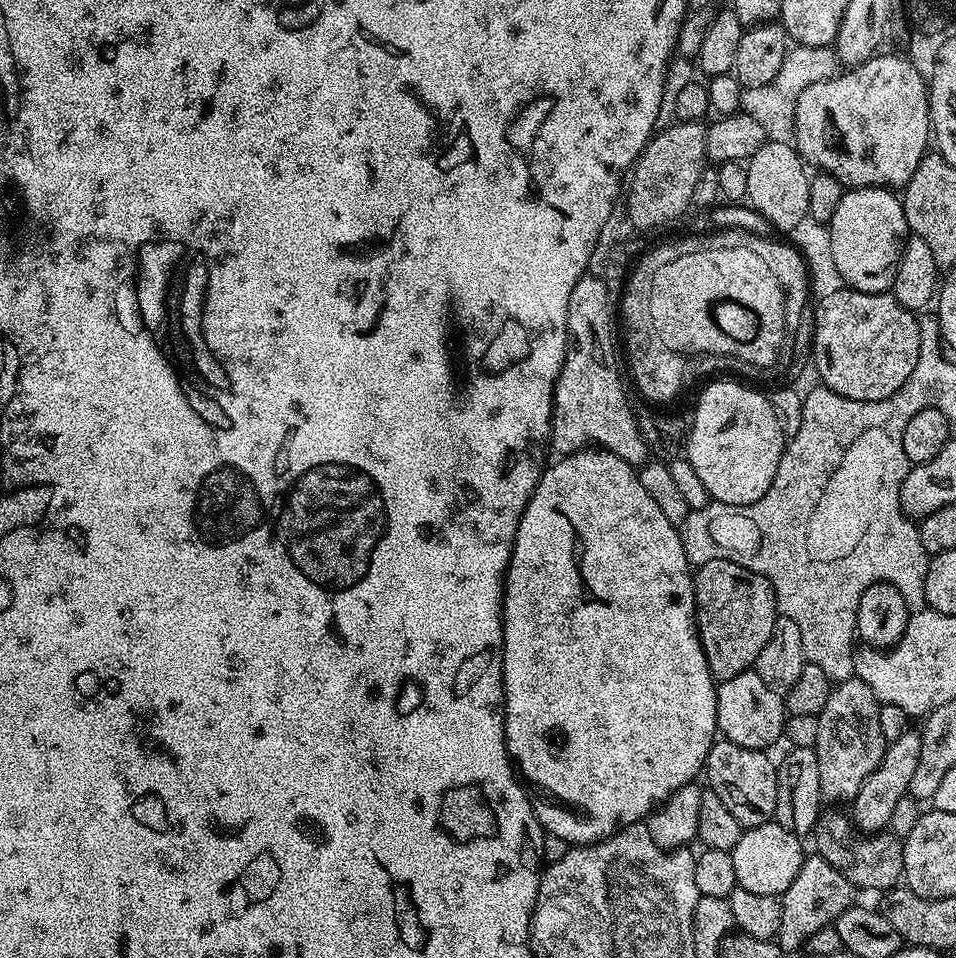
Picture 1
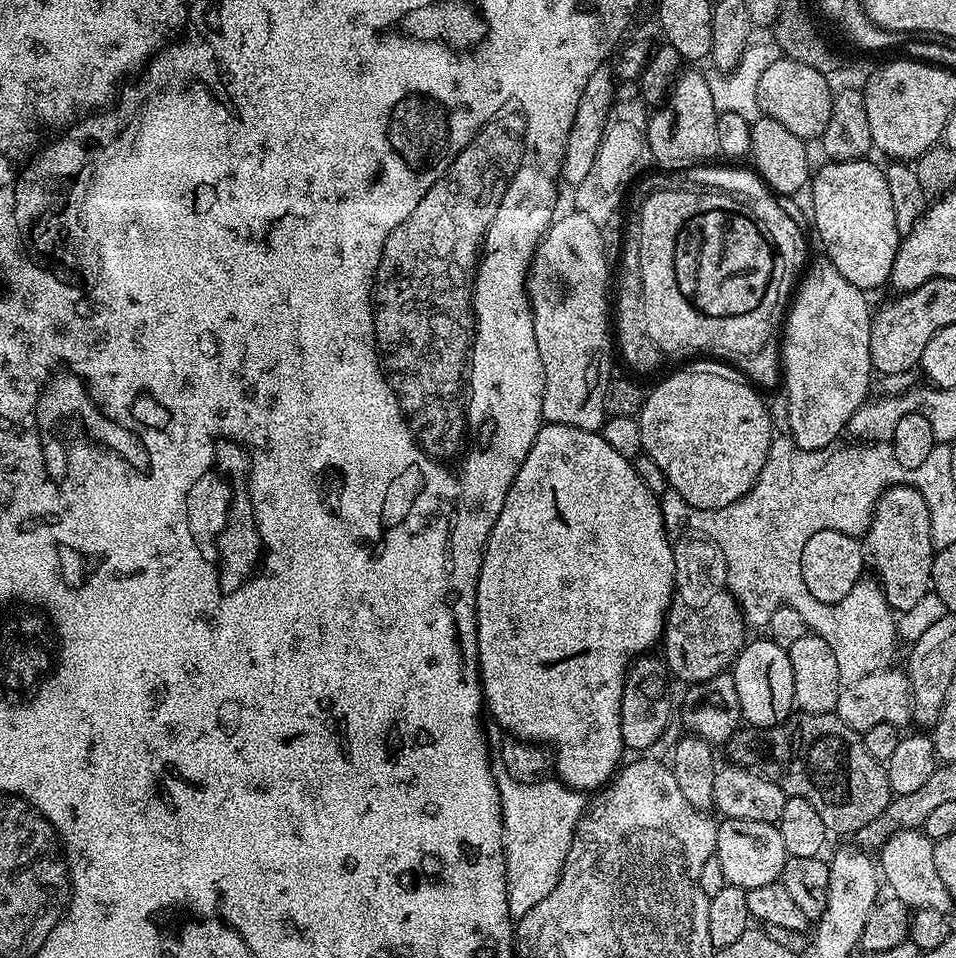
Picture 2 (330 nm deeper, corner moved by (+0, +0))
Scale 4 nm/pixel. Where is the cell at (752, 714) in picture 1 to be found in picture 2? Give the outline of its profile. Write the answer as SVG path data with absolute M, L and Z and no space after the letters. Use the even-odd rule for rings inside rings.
M771 638L763 639L749 639L730 668L734 686L738 686L740 715L753 728L780 724L794 712L794 672L790 670L790 658Z

